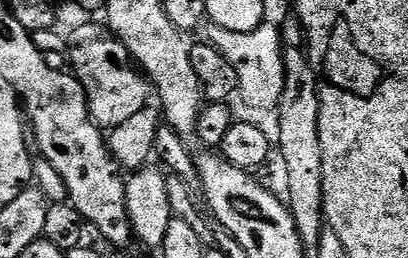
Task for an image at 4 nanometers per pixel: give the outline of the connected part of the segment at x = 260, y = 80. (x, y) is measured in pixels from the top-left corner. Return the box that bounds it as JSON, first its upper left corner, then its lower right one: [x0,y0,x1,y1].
[211,22,284,108]

